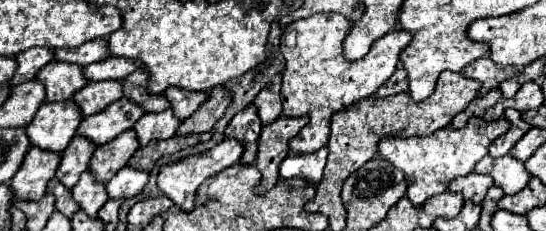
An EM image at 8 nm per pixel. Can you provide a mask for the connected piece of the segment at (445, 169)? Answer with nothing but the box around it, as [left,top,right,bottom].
[378,118,510,206]

